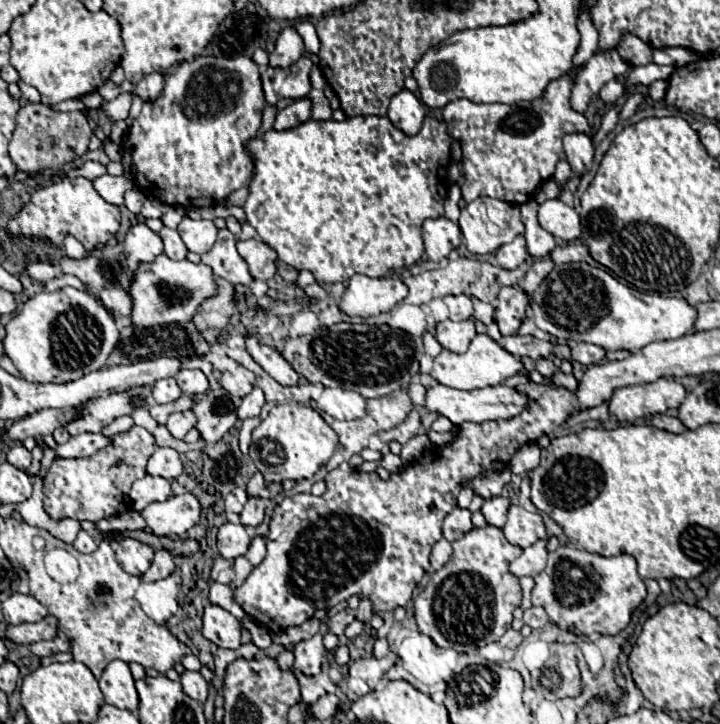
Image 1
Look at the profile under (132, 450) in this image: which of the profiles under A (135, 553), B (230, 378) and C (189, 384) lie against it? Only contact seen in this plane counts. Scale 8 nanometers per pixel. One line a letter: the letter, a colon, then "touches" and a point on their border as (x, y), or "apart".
A: apart
B: apart
C: apart

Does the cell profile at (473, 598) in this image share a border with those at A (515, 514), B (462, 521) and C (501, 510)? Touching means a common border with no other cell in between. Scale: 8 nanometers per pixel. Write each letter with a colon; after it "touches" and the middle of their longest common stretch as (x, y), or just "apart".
A: touches (508, 540)
B: touches (463, 535)
C: touches (494, 525)

